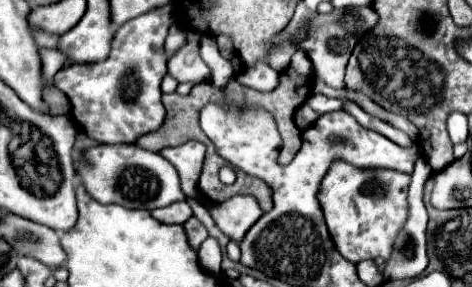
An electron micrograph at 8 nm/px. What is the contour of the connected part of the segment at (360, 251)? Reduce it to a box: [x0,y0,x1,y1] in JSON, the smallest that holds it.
[317,160,411,262]

